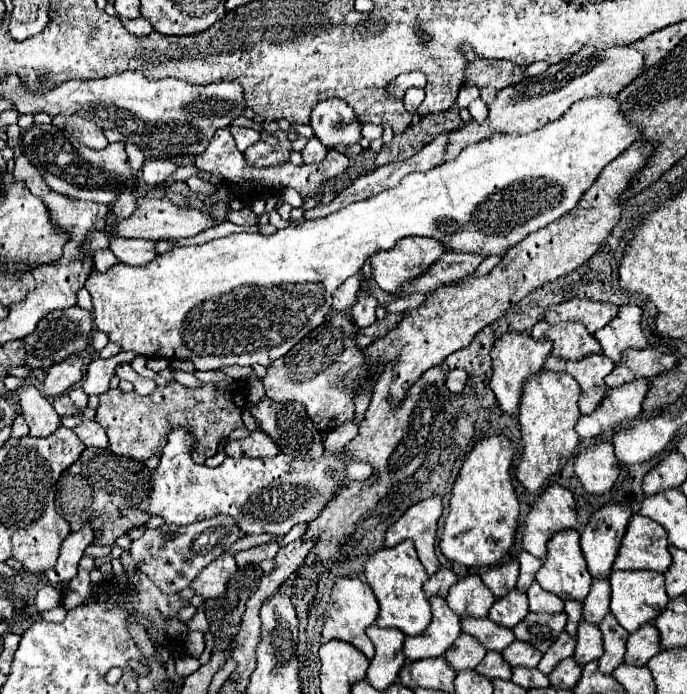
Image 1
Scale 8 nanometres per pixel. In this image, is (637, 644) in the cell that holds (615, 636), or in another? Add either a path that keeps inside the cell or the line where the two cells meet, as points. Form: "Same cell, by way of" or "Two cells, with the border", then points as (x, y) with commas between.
Two cells, with the border (624, 662), (624, 657), (626, 654), (626, 643), (631, 634)

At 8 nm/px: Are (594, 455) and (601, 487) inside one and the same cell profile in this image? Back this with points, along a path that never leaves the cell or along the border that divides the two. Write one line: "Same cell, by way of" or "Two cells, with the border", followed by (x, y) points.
Same cell, by way of (598, 471)

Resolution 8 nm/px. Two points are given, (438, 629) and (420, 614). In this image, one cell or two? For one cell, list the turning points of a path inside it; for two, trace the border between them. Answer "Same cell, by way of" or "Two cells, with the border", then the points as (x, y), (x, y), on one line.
Two cells, with the border (407, 636), (419, 635), (420, 633), (424, 632), (424, 629), (426, 629), (428, 625), (430, 625), (432, 612), (429, 598)

